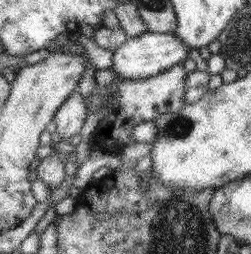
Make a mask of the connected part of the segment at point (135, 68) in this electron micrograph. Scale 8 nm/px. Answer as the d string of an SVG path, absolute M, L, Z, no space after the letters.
M146 32L136 37L127 37L126 41L114 52L112 68L121 79L137 80L156 75L170 69L176 63L189 63L188 53L191 47L174 32Z

